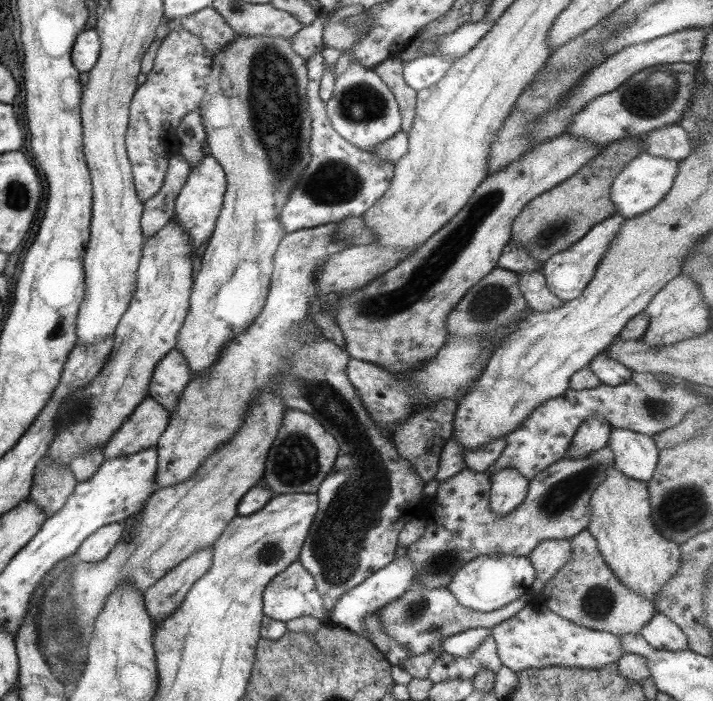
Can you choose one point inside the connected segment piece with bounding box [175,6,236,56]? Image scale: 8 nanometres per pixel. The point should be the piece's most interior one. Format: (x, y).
(214, 33)

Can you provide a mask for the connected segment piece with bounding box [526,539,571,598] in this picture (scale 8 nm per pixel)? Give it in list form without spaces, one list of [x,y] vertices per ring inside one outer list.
[[[569,539],[545,540],[539,543],[529,553],[528,558],[531,567],[535,569],[535,576],[533,582],[531,582],[531,589],[526,595],[529,595],[530,598],[539,597],[545,583],[559,573],[559,569],[569,561],[569,557],[571,557]]]

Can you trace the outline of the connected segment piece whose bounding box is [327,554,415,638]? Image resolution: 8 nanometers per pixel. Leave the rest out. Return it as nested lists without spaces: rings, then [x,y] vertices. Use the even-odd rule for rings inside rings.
[[[407,554],[403,557],[396,557],[390,564],[377,570],[377,572],[373,572],[363,582],[351,588],[349,592],[343,592],[327,614],[328,621],[366,638],[364,628],[360,624],[365,614],[380,610],[383,606],[401,597],[407,590],[414,588],[412,584],[413,576],[415,576],[415,571],[413,571],[411,561],[407,559]]]

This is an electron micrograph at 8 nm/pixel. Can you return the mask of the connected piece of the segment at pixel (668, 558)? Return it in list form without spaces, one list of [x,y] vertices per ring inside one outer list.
[[[609,467],[603,480],[591,491],[588,503],[590,517],[586,530],[593,536],[605,566],[625,588],[654,605],[662,584],[677,574],[681,553],[680,544],[665,540],[653,527],[646,483],[627,478]]]

